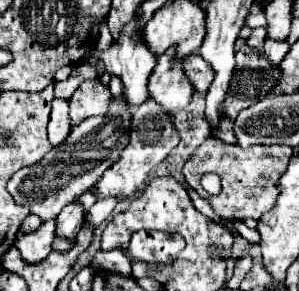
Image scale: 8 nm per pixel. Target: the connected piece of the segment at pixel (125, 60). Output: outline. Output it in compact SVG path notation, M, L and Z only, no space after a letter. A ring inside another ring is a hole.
M133 20L133 22L129 22L129 24L123 28L123 32L121 32L121 36L119 36L117 42L113 42L107 50L99 52L99 57L90 56L85 59L89 60L89 64L92 65L95 65L98 59L101 60L101 62L105 64L105 70L107 70L109 74L117 74L117 76L121 78L121 82L123 82L123 94L121 94L121 98L123 98L131 108L147 102L147 78L149 78L149 74L153 72L153 66L155 66L155 62L157 62L155 54L151 54L151 52L147 50L147 46L143 44L143 38L137 36L135 32L137 32L137 24L135 24L135 20Z

